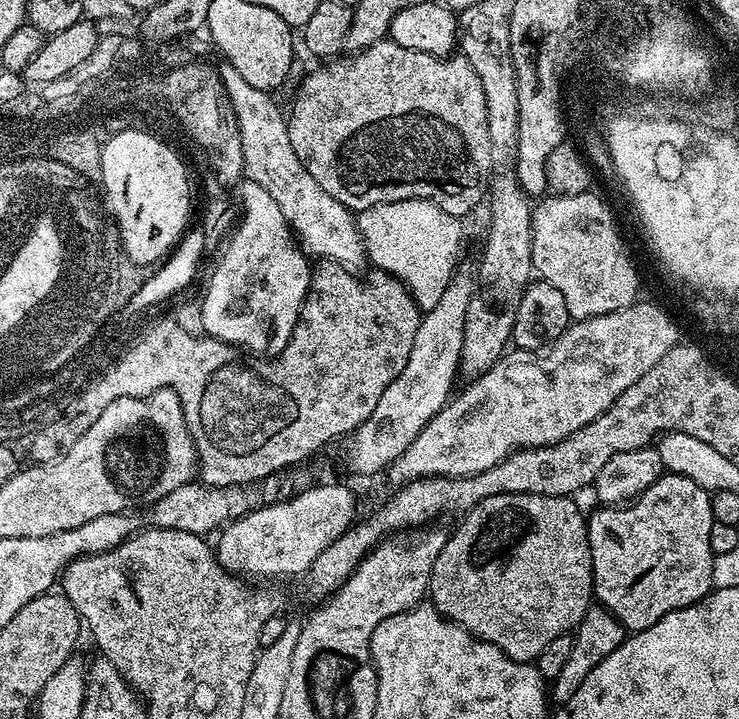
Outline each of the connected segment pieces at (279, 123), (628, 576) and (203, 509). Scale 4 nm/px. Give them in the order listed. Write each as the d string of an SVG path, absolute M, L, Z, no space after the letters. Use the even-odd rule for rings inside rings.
M224 62L219 65L219 69L222 82L226 86L226 94L230 94L230 102L238 118L238 134L242 134L242 158L247 179L258 182L258 186L262 186L262 190L266 190L270 198L278 202L278 210L282 210L286 222L292 227L305 256L320 256L316 258L327 258L337 264L343 264L349 270L359 269L359 264L365 263L366 260L366 245L356 225L356 216L342 202L330 198L330 194L326 194L326 190L322 190L322 186L318 186L314 178L310 178L310 170L306 170L306 166L302 166L302 162L297 160L294 146L290 146L285 113L280 113L279 106L272 101L273 97L269 93L258 90L258 86L250 86L250 82L246 82L246 78L242 78L242 74L234 70L234 66Z
M665 474L659 476L654 483L631 501L627 506L600 506L596 513L587 517L588 522L588 541L590 542L590 556L592 558L592 590L595 599L603 607L607 608L629 633L641 632L654 622L658 622L666 614L670 614L679 608L690 606L698 602L702 597L708 595L712 585L712 551L710 550L710 526L712 525L712 497L710 493L692 482L688 477L674 476Z
M268 476L255 486L235 484L225 488L211 488L209 484L203 482L178 486L178 490L170 490L170 494L166 494L166 498L158 498L158 502L150 505L146 512L147 523L153 528L186 530L195 536L207 537L208 532L214 531L213 533L215 533L217 530L223 529L229 522L244 516L258 501L275 501L277 499L276 482L278 482L276 476Z

